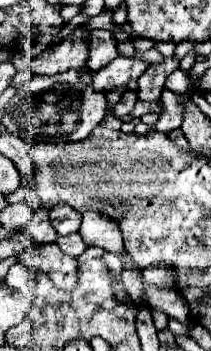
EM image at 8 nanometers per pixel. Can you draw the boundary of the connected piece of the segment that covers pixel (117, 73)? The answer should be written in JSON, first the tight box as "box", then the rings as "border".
{"box":[93,58,149,92],"border":[[[117,58],[93,74],[93,88],[97,92],[115,90],[119,86],[125,86],[129,80],[139,78],[147,68],[149,68],[149,64],[143,60]]]}

